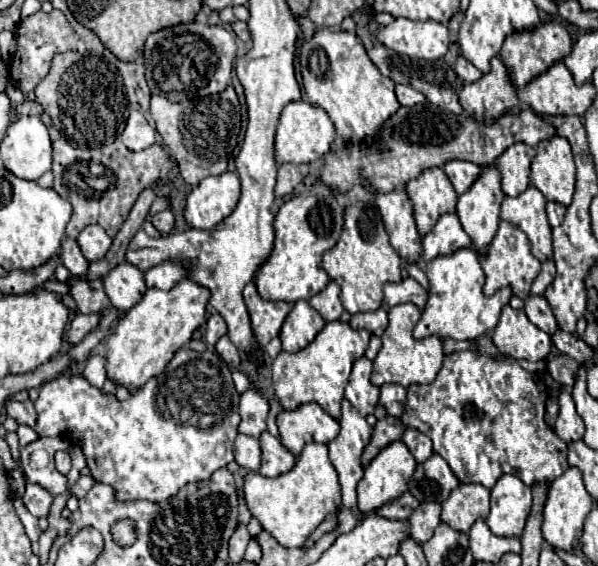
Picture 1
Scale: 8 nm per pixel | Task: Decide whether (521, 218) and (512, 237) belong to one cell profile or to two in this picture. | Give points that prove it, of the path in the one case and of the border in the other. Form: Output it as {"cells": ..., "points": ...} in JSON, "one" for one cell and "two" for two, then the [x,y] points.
{"cells":"two","points":[[500,220],[509,222],[517,227],[517,229],[523,231],[528,237],[531,253],[542,262]]}

